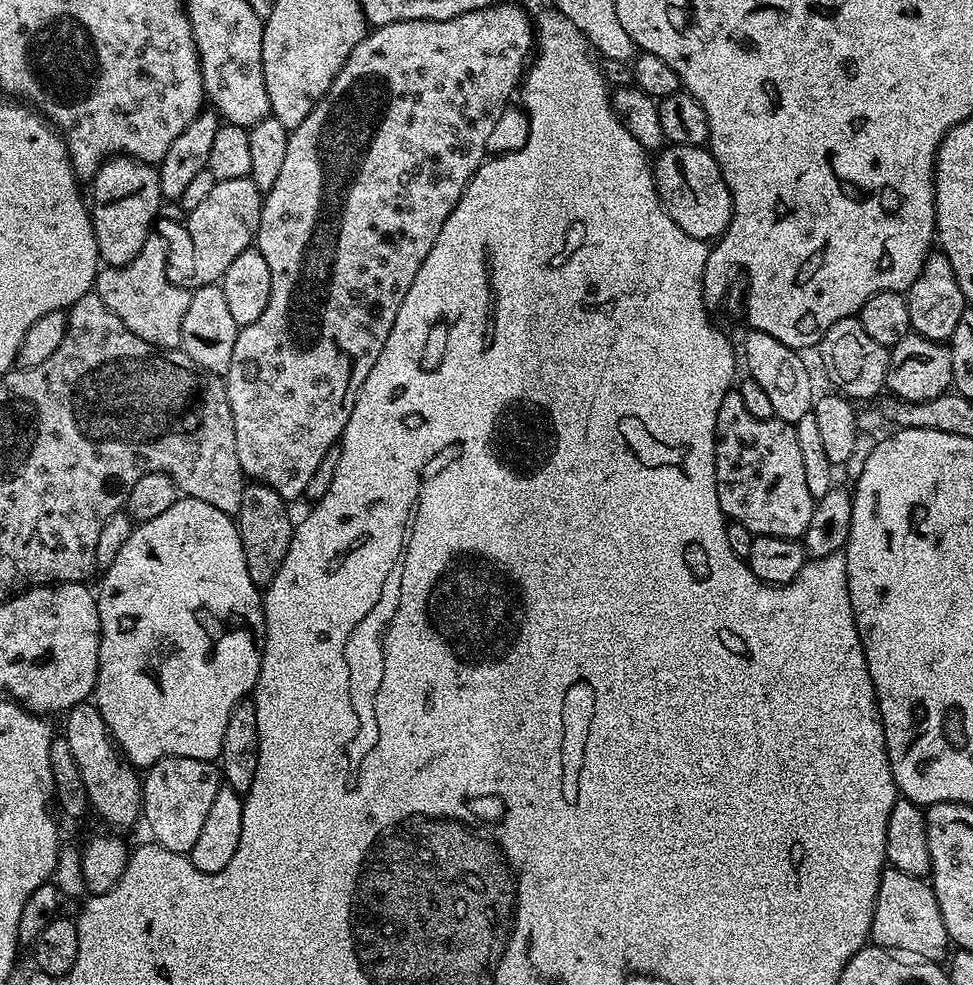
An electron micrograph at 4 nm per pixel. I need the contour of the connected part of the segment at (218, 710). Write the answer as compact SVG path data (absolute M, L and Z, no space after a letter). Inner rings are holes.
M177 498L162 514L137 523L130 538L120 550L112 564L103 569L100 592L95 593L96 609L100 615L100 661L96 671L94 705L104 719L108 733L115 741L125 760L136 770L147 770L164 756L198 758L209 762L220 755L223 731L231 710L255 689L260 673L260 649L264 634L264 602L262 592L256 587L248 573L246 554L242 550L237 521L222 510L210 506L210 502Z

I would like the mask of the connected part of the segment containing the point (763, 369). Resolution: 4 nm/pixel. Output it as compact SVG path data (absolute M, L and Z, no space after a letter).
M749 329L742 348L742 360L748 368L747 375L756 381L766 393L773 417L795 425L806 413L813 409L812 382L801 356L795 349L786 346L770 334Z

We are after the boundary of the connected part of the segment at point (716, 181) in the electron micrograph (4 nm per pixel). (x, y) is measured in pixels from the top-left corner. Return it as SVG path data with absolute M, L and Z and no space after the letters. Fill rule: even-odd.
M672 144L655 158L656 195L668 217L695 240L712 242L723 236L732 220L732 195L711 151L700 146L685 148L683 144Z

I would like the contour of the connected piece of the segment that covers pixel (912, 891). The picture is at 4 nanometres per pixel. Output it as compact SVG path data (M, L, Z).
M885 867L880 874L871 939L879 947L887 948L896 954L907 954L924 962L943 961L943 956L949 955L950 941L931 883L897 868Z

